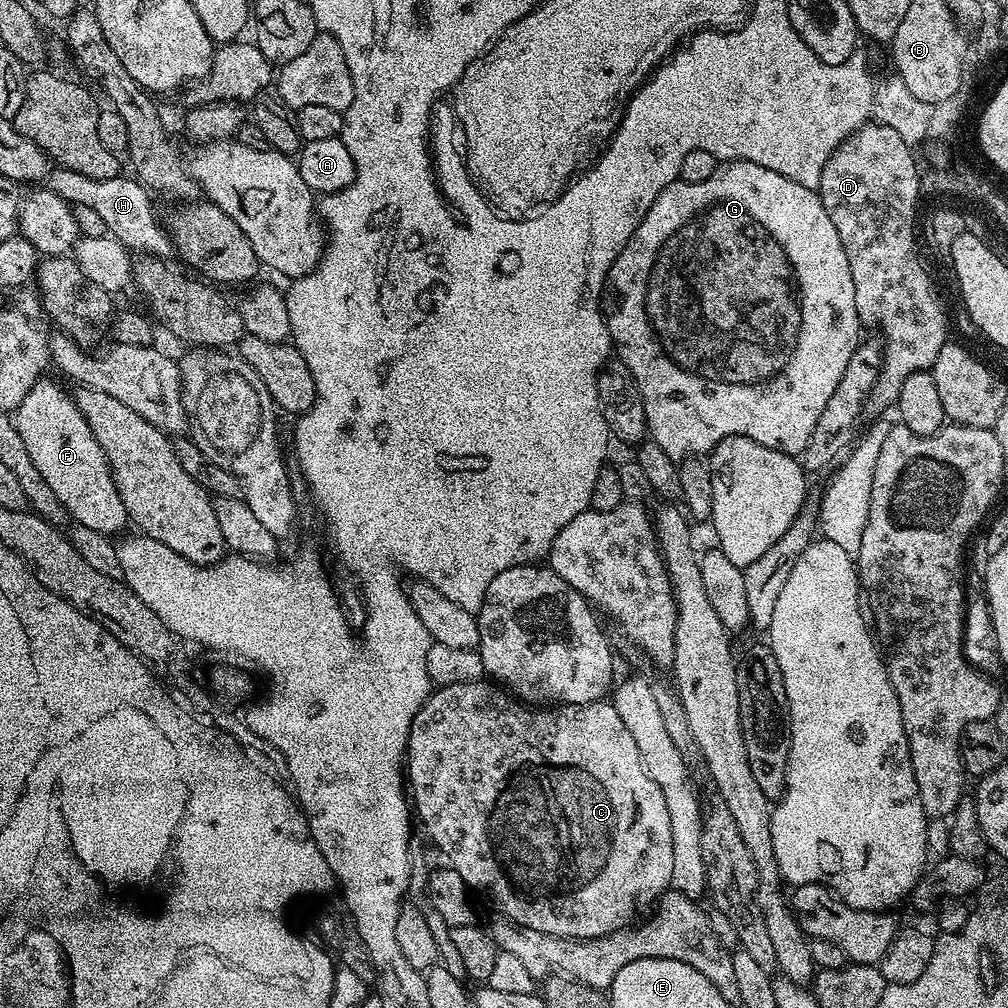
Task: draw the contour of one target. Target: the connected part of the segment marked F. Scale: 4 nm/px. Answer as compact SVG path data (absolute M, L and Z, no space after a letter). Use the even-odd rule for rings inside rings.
M48 379L37 380L30 394L26 394L26 398L22 398L20 405L14 409L18 435L35 469L42 474L43 481L50 486L76 524L90 526L90 530L98 530L106 537L111 537L112 532L123 533L124 524L129 523L129 518L102 446L98 446L70 392Z

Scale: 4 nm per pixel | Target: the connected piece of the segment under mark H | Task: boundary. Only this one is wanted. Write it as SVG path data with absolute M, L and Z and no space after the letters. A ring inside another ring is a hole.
M53 167L46 177L46 187L58 194L68 204L73 206L90 206L106 222L109 233L115 236L118 243L136 254L147 254L168 258L173 255L172 240L168 237L167 227L156 217L152 209L153 197L149 189L139 180L121 174L114 178L86 178L86 174L78 174L69 168Z

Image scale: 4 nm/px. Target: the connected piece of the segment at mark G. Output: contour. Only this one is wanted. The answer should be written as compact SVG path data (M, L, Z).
M729 160L721 163L706 182L688 184L685 180L677 178L673 184L666 186L666 190L662 190L662 194L658 194L658 198L654 198L654 202L650 206L650 210L646 210L638 230L634 230L630 242L626 242L626 246L622 246L622 254L618 254L618 258L614 258L614 266L610 266L602 293L602 311L615 355L626 366L626 370L630 370L634 382L638 382L642 402L648 408L648 436L675 462L683 462L697 454L711 453L712 447L718 442L722 442L722 438L727 436L754 438L754 442L762 442L762 446L770 446L779 452L788 453L789 456L799 457L804 451L806 442L810 442L810 434L814 434L814 425L818 423L818 417L822 415L822 409L826 406L826 402L830 402L834 390L838 390L838 381L850 363L854 350L862 343L862 335L860 336L862 325L858 306L854 302L854 278L850 278L850 262L846 258L846 250L842 250L842 238L838 238L838 230L834 226L834 222L830 222L830 214L826 214L826 206L822 206L819 195L813 189L798 186L798 182L790 182L790 178L782 178L782 174L774 174L774 170L766 170L766 166L758 166L758 162L746 162L745 160Z

